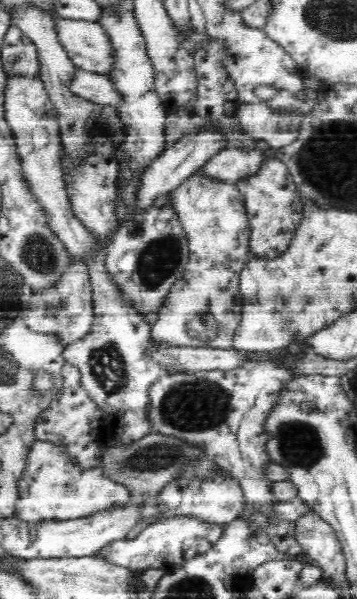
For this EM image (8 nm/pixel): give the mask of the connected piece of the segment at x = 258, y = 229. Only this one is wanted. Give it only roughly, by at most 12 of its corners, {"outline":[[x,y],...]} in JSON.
{"outline":[[276,156],[237,182],[253,257],[278,257],[304,219]]}

